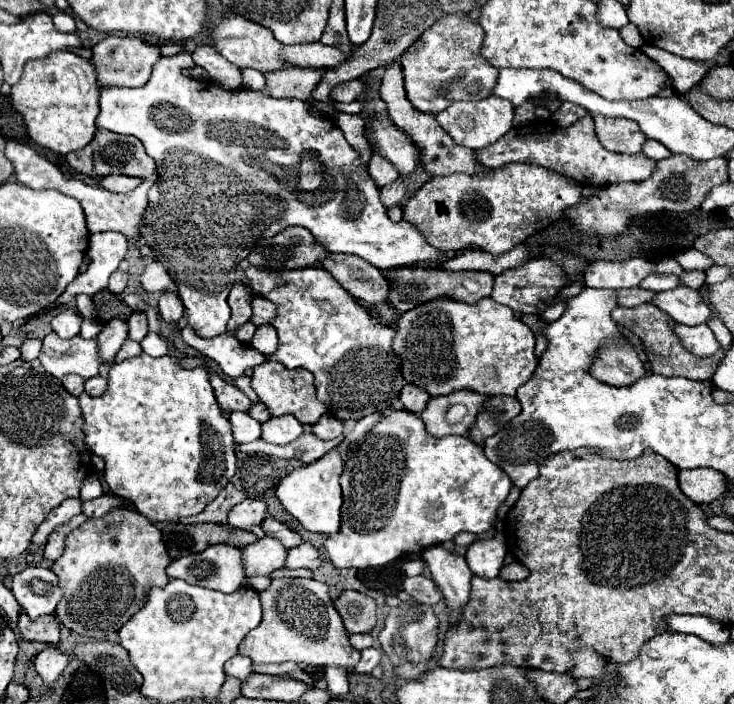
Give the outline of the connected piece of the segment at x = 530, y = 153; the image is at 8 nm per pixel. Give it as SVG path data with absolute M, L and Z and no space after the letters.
M585 114L581 120L571 124L569 128L559 128L555 122L541 120L527 126L515 126L505 136L501 136L495 144L477 150L477 158L487 168L501 168L511 162L539 164L561 176L573 178L581 186L609 186L617 182L641 182L651 176L655 170L655 160L645 154L615 154L601 146L595 136L593 118Z

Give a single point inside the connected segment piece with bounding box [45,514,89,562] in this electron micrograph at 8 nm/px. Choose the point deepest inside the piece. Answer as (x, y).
(56, 544)

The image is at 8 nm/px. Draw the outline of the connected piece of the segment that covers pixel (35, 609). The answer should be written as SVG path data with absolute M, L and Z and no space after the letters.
M31 566L15 574L11 592L31 620L43 614L53 614L63 598L57 574L41 566Z

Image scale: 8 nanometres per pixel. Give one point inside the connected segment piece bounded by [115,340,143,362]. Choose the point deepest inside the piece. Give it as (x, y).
(129, 349)

